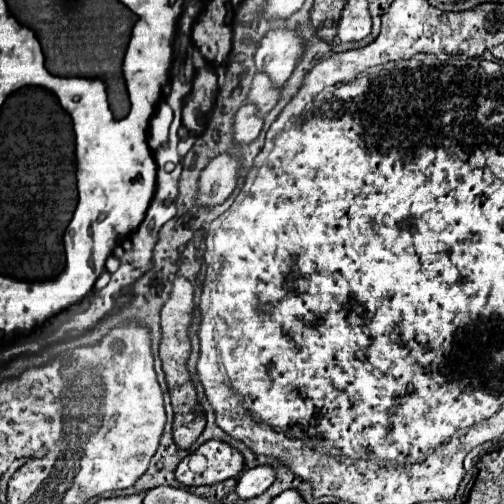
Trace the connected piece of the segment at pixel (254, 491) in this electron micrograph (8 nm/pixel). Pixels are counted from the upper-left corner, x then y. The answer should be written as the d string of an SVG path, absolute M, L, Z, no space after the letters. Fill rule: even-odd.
M256 466L240 474L236 494L240 500L250 500L266 492L272 482L274 482L274 470L270 466Z

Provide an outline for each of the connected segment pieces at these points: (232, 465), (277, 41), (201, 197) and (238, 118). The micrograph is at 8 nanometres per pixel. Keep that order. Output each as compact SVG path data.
M208 440L204 442L196 454L208 458L206 470L202 472L192 472L190 470L190 458L186 456L178 468L176 468L176 480L188 488L196 488L196 486L208 486L208 484L216 484L228 478L234 478L242 472L244 468L244 460L240 456L240 452L232 446L228 446L222 440Z
M286 28L272 30L258 44L254 56L256 70L268 72L268 76L272 76L272 84L282 86L290 78L302 52L302 40L296 32Z
M226 154L210 160L204 172L200 172L196 204L200 204L202 208L214 208L222 204L236 188L238 166L238 160Z
M252 104L240 106L240 110L234 116L234 128L232 128L234 142L250 144L258 138L260 130L262 130L262 118L254 114L254 106Z

